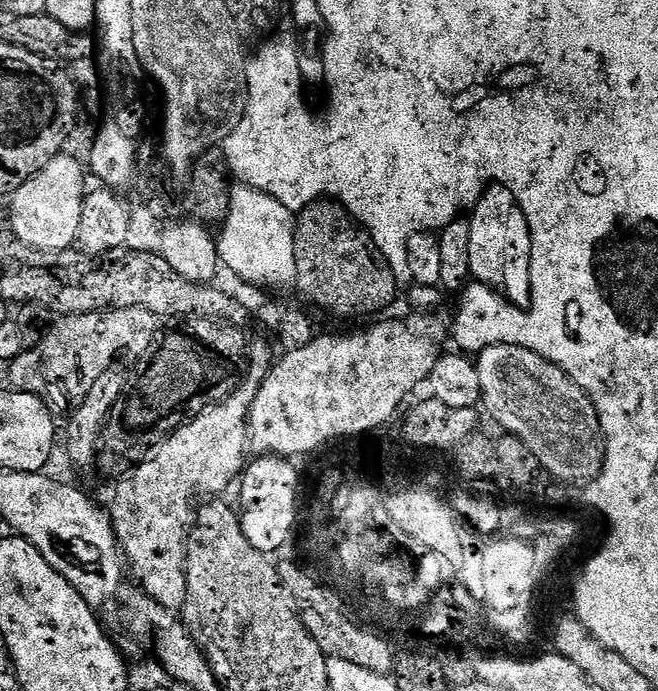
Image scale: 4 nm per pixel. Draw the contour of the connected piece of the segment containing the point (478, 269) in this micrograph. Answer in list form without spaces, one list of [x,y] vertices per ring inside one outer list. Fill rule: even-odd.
[[[493,185],[489,188],[480,203],[477,204],[474,215],[476,216],[472,218],[470,224],[471,244],[468,247],[469,273],[479,283],[490,286],[493,280],[502,280],[502,278],[494,276],[494,272],[492,272],[494,268],[490,268],[490,264],[494,262],[492,256],[498,256],[498,254],[488,254],[488,252],[492,248],[508,248],[506,250],[508,252],[507,261],[513,259],[518,262],[523,257],[525,246],[533,245],[534,230],[528,220],[528,215],[519,204],[516,195],[508,188],[505,188],[504,185]],[[488,256],[492,260],[486,260]]]

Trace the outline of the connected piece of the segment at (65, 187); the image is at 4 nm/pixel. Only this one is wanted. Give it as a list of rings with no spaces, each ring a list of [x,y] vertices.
[[[68,155],[54,157],[37,176],[30,178],[10,196],[11,231],[22,242],[41,248],[43,252],[61,252],[63,248],[73,247],[77,243],[86,187],[79,162]]]

